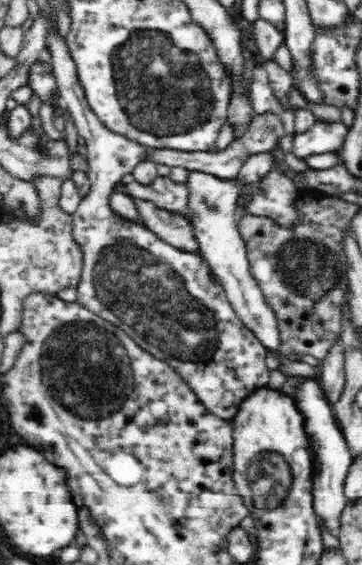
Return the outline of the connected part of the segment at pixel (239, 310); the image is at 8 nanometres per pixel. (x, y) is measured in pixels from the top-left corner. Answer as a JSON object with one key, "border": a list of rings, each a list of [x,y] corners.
{"border":[[[191,171],[187,182],[187,204],[182,215],[192,226],[199,254],[225,289],[228,302],[238,318],[262,341],[268,350],[277,352],[280,343],[278,321],[266,306],[266,299],[250,271],[247,249],[238,229],[238,199],[242,182],[238,178],[223,180],[215,175]]]}

